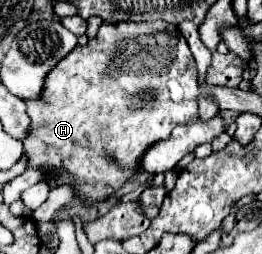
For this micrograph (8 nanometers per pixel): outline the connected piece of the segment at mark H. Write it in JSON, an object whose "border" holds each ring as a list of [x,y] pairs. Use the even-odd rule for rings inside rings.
{"border":[[[103,22],[97,38],[85,48],[77,44],[49,72],[41,100],[27,102],[31,136],[25,140],[25,154],[29,156],[29,166],[65,168],[75,176],[73,184],[77,194],[89,200],[105,200],[137,170],[137,160],[145,148],[167,138],[177,124],[189,124],[199,118],[197,96],[195,60],[187,40],[175,26],[165,28],[165,22]],[[103,152],[115,156],[117,166],[107,164]]]}

